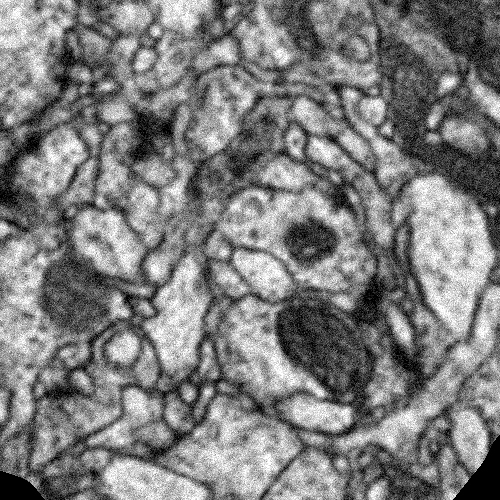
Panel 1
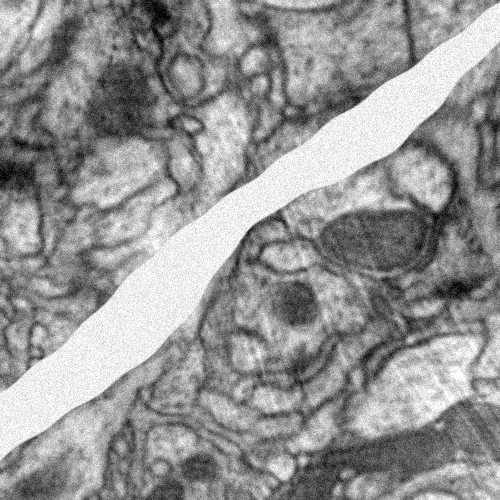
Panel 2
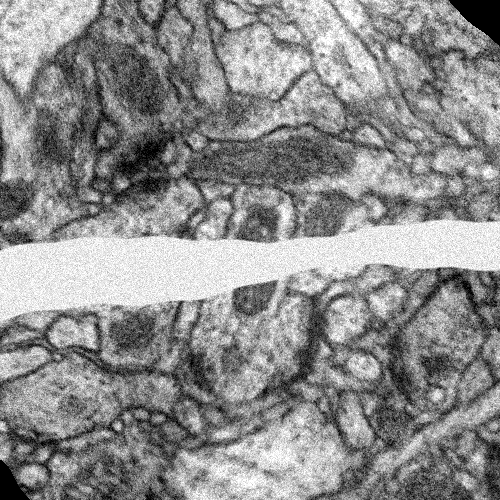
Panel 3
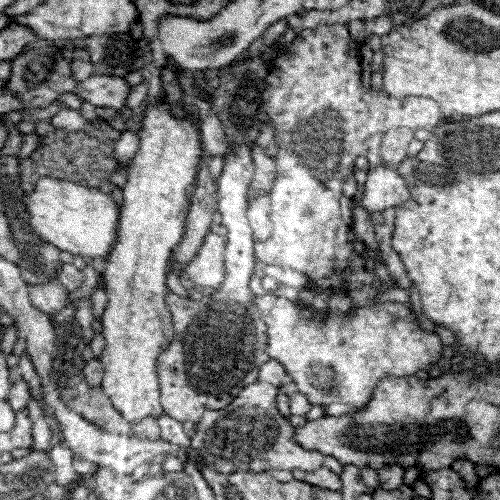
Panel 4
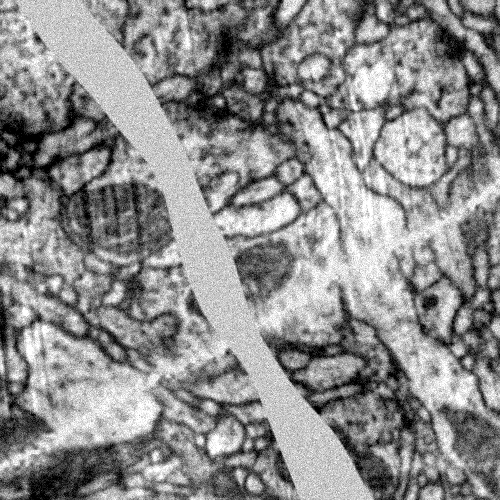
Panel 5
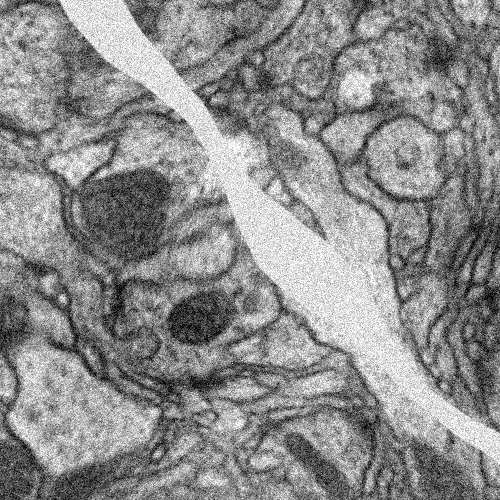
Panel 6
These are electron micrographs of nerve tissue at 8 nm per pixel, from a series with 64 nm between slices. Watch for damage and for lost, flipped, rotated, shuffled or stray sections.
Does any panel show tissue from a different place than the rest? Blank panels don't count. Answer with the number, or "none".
4

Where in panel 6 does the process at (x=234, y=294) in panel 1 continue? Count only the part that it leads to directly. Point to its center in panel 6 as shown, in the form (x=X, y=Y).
(x=203, y=220)

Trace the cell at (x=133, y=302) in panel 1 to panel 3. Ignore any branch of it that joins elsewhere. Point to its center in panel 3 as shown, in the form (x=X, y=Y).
(x=194, y=140)

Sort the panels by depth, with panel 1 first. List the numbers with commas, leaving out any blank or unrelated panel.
1, 2, 5, 6, 3

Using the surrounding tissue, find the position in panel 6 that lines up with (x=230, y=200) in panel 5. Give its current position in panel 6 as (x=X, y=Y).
(x=186, y=225)

